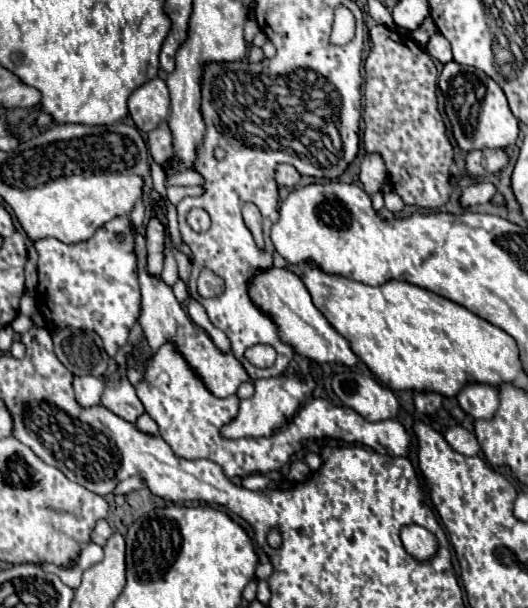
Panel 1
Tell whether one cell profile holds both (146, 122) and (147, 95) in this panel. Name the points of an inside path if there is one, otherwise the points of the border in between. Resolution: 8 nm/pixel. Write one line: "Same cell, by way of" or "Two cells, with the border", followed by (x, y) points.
Same cell, by way of (144, 106)

